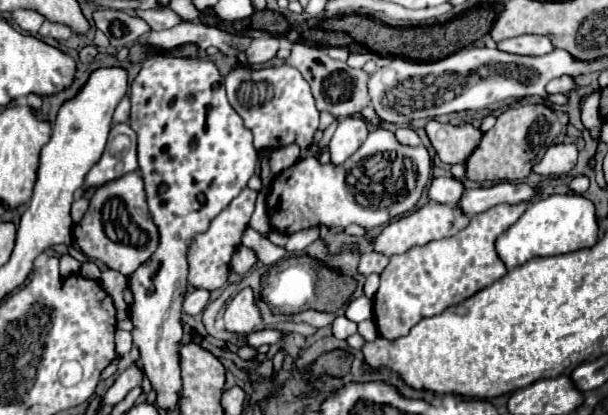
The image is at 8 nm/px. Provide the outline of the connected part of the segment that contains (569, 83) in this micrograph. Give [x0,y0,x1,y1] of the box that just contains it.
[545,77,577,95]

